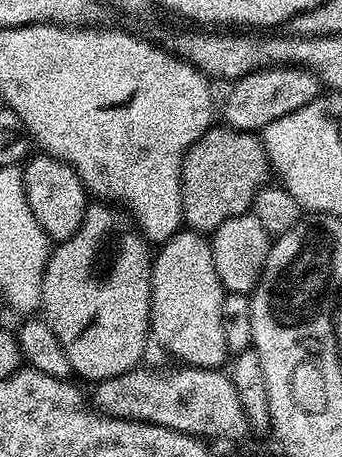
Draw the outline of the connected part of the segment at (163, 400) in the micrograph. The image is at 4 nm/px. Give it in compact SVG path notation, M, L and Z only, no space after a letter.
M136 367L125 371L121 375L113 375L113 379L105 379L98 382L94 386L95 401L93 397L93 405L98 412L104 417L120 417L126 421L148 421L151 425L160 425L161 427L169 427L178 433L189 433L192 437L200 439L208 439L207 437L224 437L227 441L239 441L246 433L249 433L249 426L245 419L245 411L241 407L241 399L237 399L237 387L233 387L230 376L226 372L219 369L192 369L190 367L175 367L179 369L143 369L144 367Z

